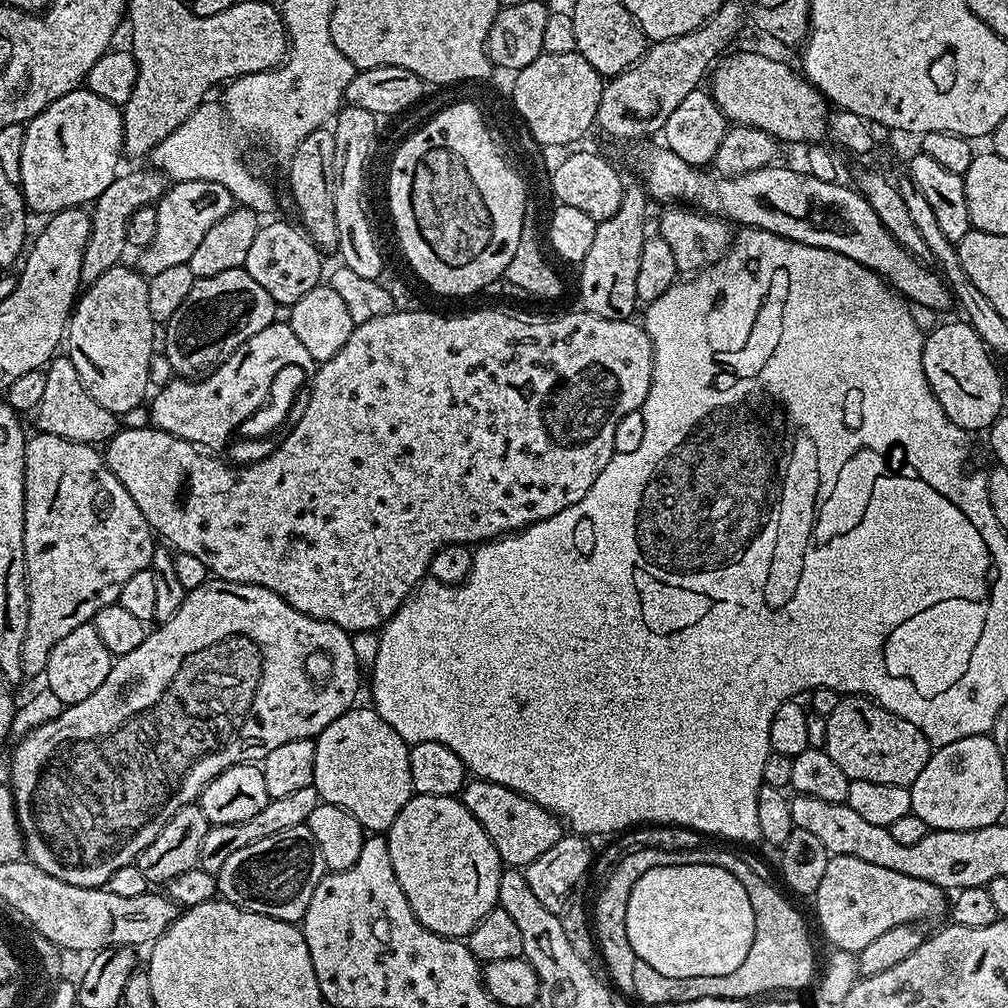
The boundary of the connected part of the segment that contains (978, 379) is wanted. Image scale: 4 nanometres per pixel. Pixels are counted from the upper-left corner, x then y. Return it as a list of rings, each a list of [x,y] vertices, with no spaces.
[[[959,318],[953,324],[940,324],[932,333],[929,331],[925,335],[922,366],[926,370],[926,382],[930,382],[934,398],[938,398],[938,406],[942,406],[942,410],[946,410],[946,418],[950,418],[950,422],[954,422],[954,426],[958,426],[964,432],[983,433],[1005,411],[1001,369],[982,338],[963,319]]]

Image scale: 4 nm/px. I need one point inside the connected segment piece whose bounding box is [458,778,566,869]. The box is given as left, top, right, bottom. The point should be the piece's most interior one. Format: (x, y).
(520, 829)

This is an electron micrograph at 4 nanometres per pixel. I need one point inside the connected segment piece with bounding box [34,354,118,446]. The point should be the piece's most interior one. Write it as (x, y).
(67, 411)

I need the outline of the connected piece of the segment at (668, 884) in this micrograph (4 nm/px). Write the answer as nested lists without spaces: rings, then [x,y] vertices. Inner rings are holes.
[[[671,864],[658,866],[654,870],[646,870],[642,878],[634,882],[634,890],[630,890],[630,898],[626,902],[626,938],[630,938],[630,946],[634,946],[634,954],[642,958],[642,962],[650,962],[658,974],[666,974],[670,978],[694,978],[695,976],[721,976],[730,974],[742,966],[746,954],[750,954],[750,946],[754,942],[754,906],[750,906],[750,894],[746,894],[746,886],[738,882],[738,878],[730,870],[722,870],[722,866],[713,864]]]

